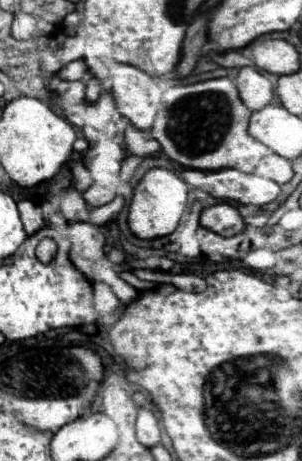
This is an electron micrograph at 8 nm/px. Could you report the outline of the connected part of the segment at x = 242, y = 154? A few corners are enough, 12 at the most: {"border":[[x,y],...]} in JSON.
{"border":[[231,79],[171,87],[151,127],[183,169],[253,173],[249,135]]}

